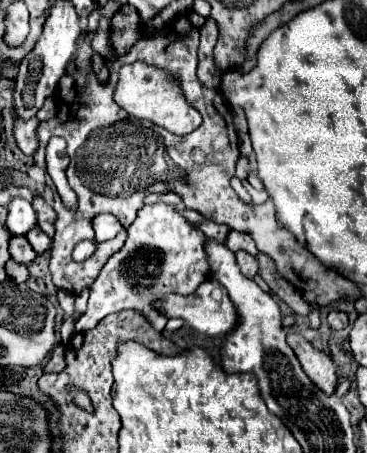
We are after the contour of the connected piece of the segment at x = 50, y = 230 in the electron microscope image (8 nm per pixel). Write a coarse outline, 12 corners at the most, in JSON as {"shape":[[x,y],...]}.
{"shape":[[40,197],[34,199],[38,227],[52,237],[56,211]]}

